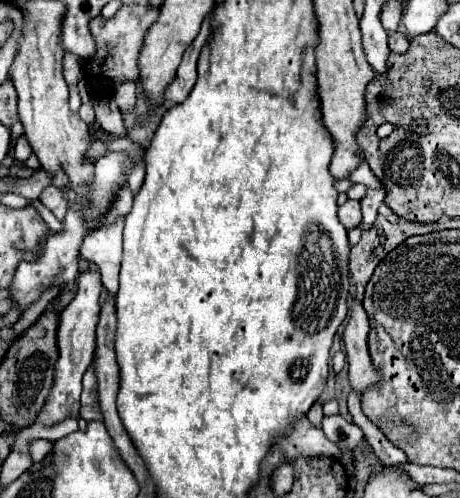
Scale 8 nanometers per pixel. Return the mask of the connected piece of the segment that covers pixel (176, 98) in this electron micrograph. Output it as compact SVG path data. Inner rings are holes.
M207 16L205 22L203 22L203 26L201 26L201 32L197 34L197 38L193 40L193 44L183 54L183 60L181 60L181 66L177 70L177 76L171 82L171 86L165 90L165 100L181 104L189 96L189 92L193 90L193 86L197 82L199 52L205 46L205 42L209 40L209 34L211 34L211 26L209 26L209 16Z

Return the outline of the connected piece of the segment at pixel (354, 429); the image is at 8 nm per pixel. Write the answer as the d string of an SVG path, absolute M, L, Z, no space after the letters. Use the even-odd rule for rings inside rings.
M341 414L335 416L323 416L321 422L321 430L325 432L325 436L337 444L339 448L355 448L363 436L361 428L355 424L349 424Z

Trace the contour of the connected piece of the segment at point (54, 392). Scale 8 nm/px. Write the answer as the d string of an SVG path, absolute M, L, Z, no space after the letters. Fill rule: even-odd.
M93 264L93 268L85 274L79 274L77 278L77 296L75 300L61 312L59 316L59 332L57 332L57 348L59 348L59 360L55 366L55 382L51 388L51 394L47 396L47 402L43 410L39 412L35 424L53 426L65 418L75 416L78 420L79 430L85 431L87 422L79 416L79 396L81 396L81 378L95 356L95 330L99 322L99 294L101 294L101 272Z

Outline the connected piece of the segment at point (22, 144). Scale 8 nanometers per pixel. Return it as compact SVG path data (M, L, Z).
M19 138L19 140L17 140L17 146L15 146L15 158L17 158L19 162L25 162L29 156L31 156L31 146L29 146L29 142L27 142L25 138Z

